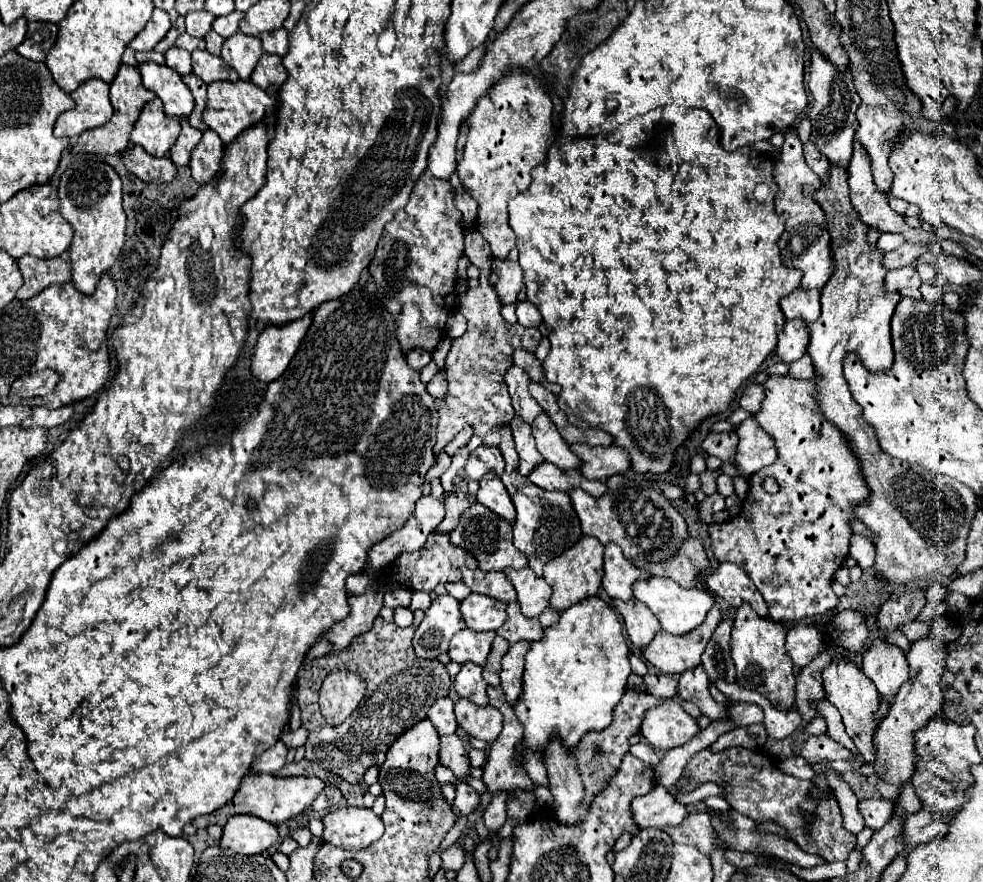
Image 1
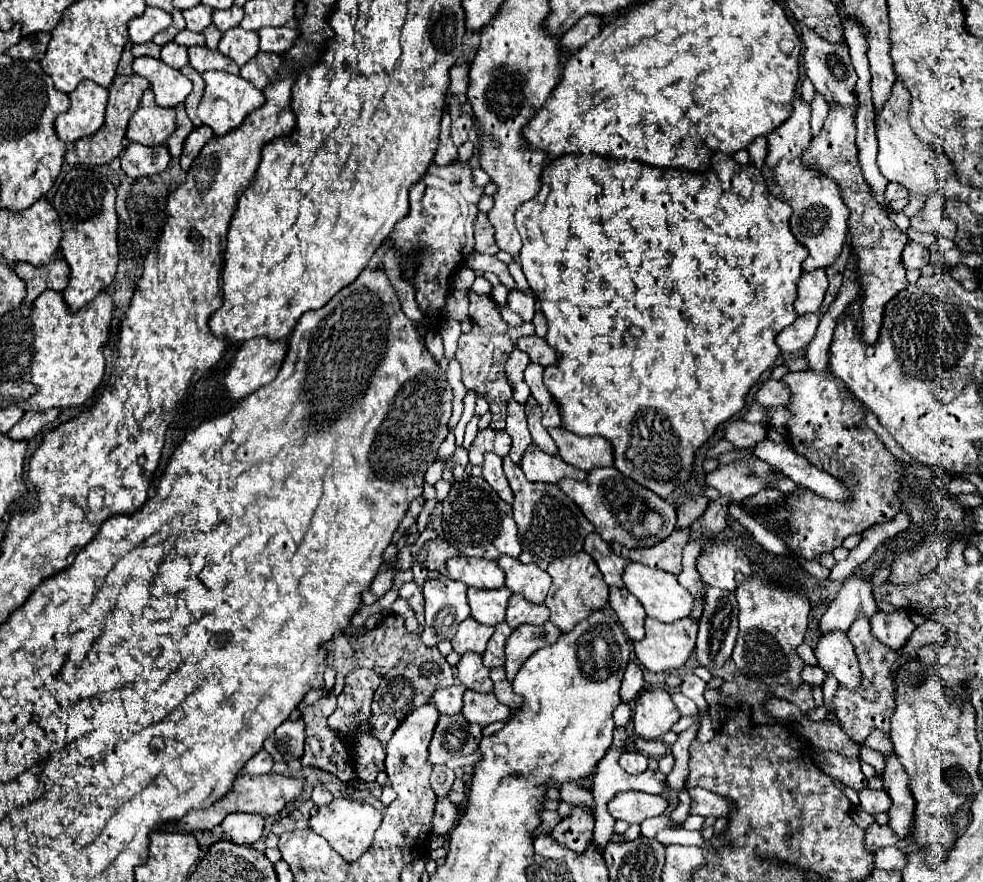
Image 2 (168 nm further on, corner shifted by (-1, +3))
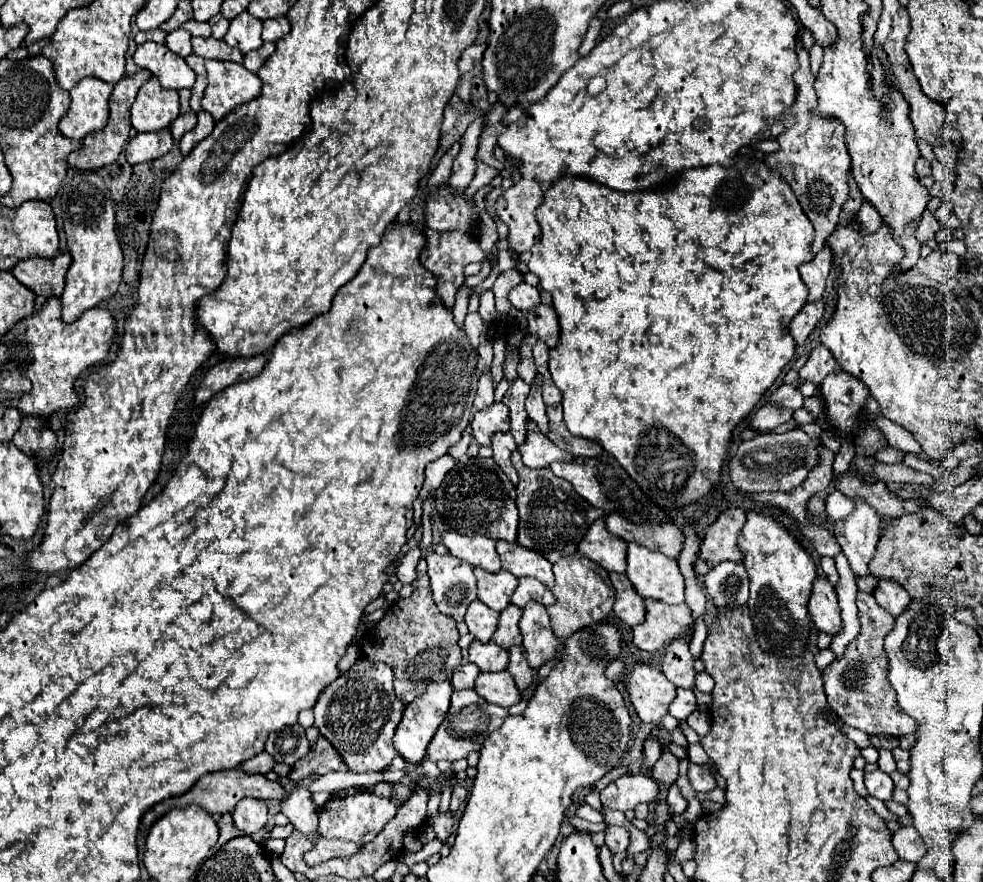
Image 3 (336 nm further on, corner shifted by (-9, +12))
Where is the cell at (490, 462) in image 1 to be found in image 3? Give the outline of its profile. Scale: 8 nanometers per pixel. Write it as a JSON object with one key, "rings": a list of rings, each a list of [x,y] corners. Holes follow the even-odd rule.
{"rings":[[[493,403],[485,411],[477,411],[471,423],[473,437],[479,445],[491,445],[491,437],[497,431],[509,431],[509,407],[503,403]]]}

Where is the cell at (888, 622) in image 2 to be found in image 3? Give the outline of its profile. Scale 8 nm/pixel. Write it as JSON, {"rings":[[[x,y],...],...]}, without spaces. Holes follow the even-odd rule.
{"rings":[[[879,581],[879,585],[877,585],[877,589],[875,589],[875,599],[877,599],[877,603],[885,609],[885,611],[889,611],[895,619],[909,607],[909,603],[911,603],[911,597],[909,597],[909,593],[899,585],[899,583],[895,583],[895,581]]]}

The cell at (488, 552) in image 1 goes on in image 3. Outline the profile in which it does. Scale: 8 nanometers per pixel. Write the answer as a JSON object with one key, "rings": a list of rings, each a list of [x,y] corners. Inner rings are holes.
{"rings":[[[471,457],[465,461],[457,461],[451,473],[443,479],[437,489],[435,507],[441,519],[449,525],[451,531],[457,533],[481,533],[491,539],[505,539],[509,543],[517,541],[519,513],[517,513],[517,491],[507,475],[497,467],[497,463],[489,457]]]}

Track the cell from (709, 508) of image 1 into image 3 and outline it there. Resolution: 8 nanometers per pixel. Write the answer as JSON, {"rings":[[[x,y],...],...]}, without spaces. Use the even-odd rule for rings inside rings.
{"rings":[[[645,599],[647,617],[641,625],[633,627],[633,643],[649,653],[657,653],[673,639],[689,635],[693,617],[691,609],[681,605],[665,605],[663,601]]]}

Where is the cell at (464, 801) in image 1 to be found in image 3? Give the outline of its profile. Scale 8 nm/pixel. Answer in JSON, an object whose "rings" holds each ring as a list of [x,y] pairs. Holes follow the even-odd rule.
{"rings":[[[461,783],[453,785],[453,795],[451,795],[451,811],[455,813],[467,799],[467,789]]]}

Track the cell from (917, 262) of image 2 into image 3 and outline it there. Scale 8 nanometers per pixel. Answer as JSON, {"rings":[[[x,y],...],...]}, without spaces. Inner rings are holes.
{"rings":[[[925,211],[925,213],[923,213],[923,219],[921,219],[921,225],[919,225],[917,231],[915,231],[917,241],[919,241],[921,245],[925,245],[929,239],[935,239],[935,233],[937,233],[937,231],[939,231],[939,221],[935,219],[933,213]]]}

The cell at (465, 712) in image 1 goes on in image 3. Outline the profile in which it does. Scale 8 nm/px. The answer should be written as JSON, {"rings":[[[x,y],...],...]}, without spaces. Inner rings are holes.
{"rings":[[[507,671],[479,673],[475,681],[475,691],[481,699],[501,707],[511,707],[521,701],[521,691],[515,687],[515,681]]]}

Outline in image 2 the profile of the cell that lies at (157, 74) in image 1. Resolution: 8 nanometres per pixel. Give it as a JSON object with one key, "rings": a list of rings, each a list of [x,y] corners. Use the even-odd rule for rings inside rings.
{"rings":[[[151,56],[135,58],[133,72],[151,82],[151,90],[155,92],[159,106],[175,108],[177,104],[183,104],[191,92],[191,82],[179,70],[165,66],[161,60]]]}

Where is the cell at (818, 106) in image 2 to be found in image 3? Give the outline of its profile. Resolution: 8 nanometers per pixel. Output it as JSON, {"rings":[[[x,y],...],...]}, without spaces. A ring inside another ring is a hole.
{"rings":[[[813,45],[813,49],[811,49],[811,71],[815,77],[819,75],[821,65],[823,65],[823,49],[819,45]]]}

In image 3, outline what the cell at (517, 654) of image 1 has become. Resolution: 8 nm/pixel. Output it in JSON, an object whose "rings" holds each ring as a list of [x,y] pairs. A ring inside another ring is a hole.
{"rings":[[[531,601],[523,609],[523,617],[519,621],[519,629],[523,635],[523,647],[527,653],[527,661],[533,669],[539,669],[547,661],[551,661],[559,649],[559,639],[553,633],[551,619],[547,609],[537,601]]]}

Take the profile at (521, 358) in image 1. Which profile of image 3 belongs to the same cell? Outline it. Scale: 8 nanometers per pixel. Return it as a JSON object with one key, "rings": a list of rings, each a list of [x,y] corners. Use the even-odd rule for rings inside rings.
{"rings":[[[537,305],[527,311],[527,329],[553,349],[559,341],[559,321],[555,309],[551,305]]]}

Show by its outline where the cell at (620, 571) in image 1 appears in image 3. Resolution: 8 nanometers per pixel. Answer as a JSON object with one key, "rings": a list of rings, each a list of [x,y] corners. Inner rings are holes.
{"rings":[[[603,517],[601,521],[595,521],[589,527],[589,533],[583,537],[579,545],[579,553],[595,561],[597,565],[605,567],[607,571],[615,571],[615,573],[625,571],[627,543],[607,531]]]}

